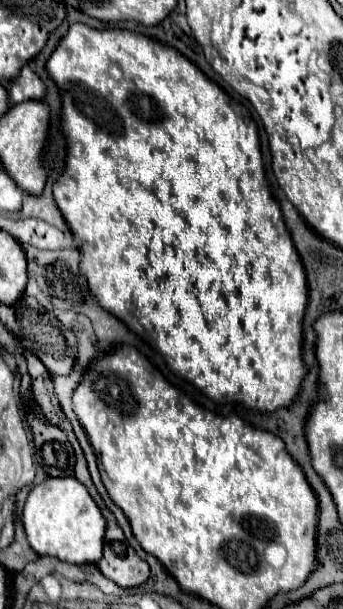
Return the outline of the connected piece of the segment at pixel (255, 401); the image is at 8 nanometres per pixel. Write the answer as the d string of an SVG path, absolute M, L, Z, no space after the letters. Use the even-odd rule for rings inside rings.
M75 23L69 27L67 35L49 57L47 71L61 91L63 133L69 145L65 171L53 183L53 197L79 243L81 271L85 273L97 303L105 311L121 319L133 333L157 347L169 367L185 375L207 397L215 401L241 403L247 409L255 409L261 413L273 413L277 409L289 407L299 395L301 381L307 375L307 367L301 355L303 317L307 305L307 277L297 249L293 251L293 241L285 227L283 213L269 193L259 133L249 109L233 101L187 57L183 57L181 53L173 53L173 47L141 33L135 35L131 31L99 31L83 23Z

